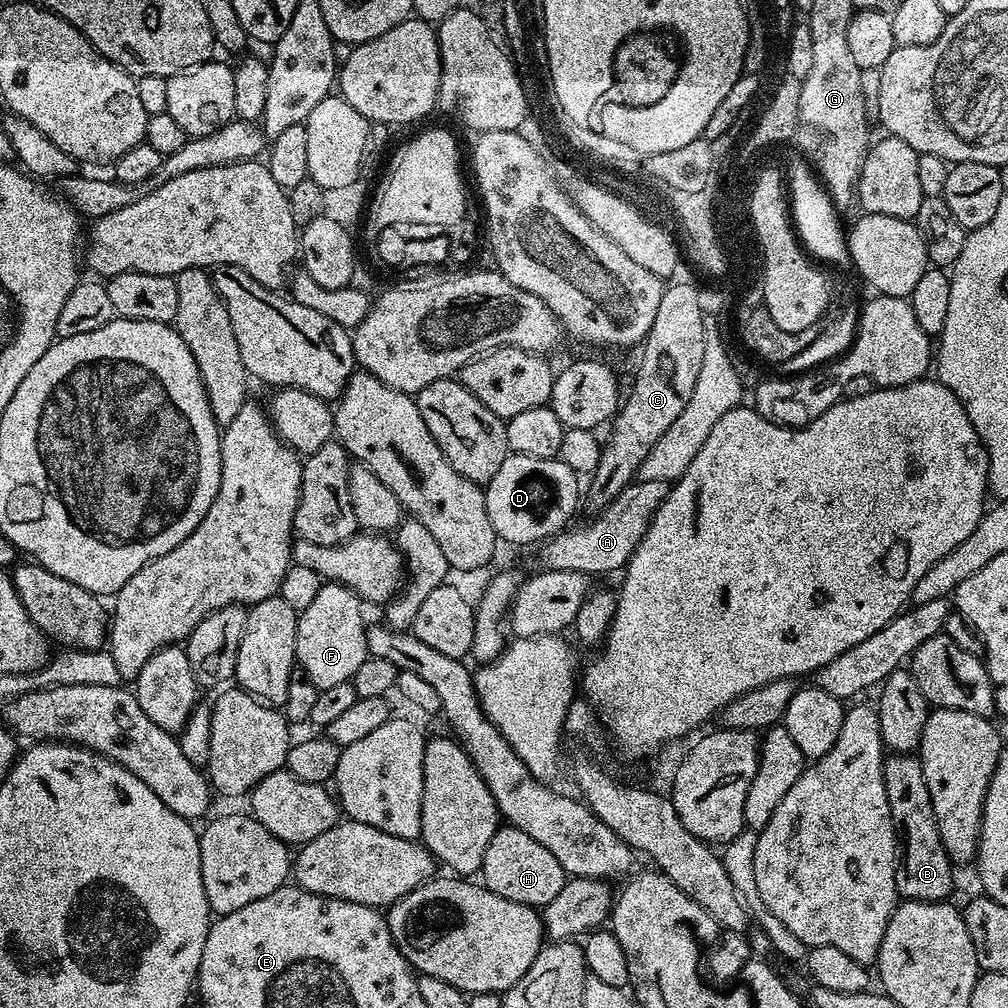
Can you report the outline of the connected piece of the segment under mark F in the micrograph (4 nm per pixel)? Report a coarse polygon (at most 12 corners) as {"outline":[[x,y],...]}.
{"outline":[[321,583],[296,617],[296,663],[314,687],[367,660],[359,596]]}

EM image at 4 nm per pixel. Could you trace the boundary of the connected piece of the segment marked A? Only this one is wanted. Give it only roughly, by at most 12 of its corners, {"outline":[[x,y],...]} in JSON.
{"outline":[[637,479],[589,524],[543,541],[549,572],[619,573],[668,482]]}

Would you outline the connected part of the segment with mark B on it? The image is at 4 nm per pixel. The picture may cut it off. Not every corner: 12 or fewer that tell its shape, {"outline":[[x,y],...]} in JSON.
{"outline":[[889,755],[897,893],[947,901],[954,865],[919,759]]}

